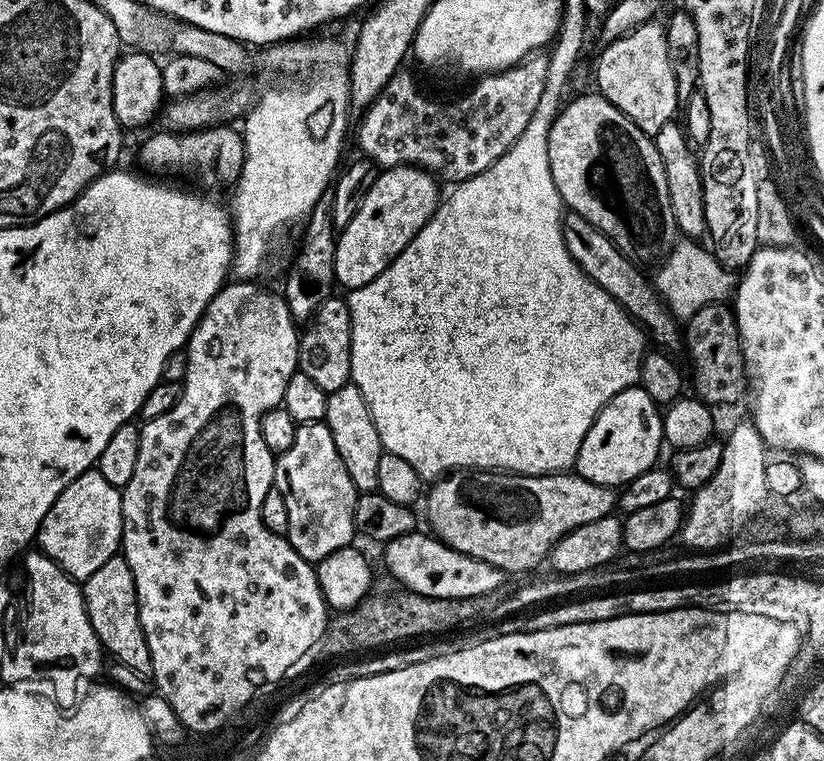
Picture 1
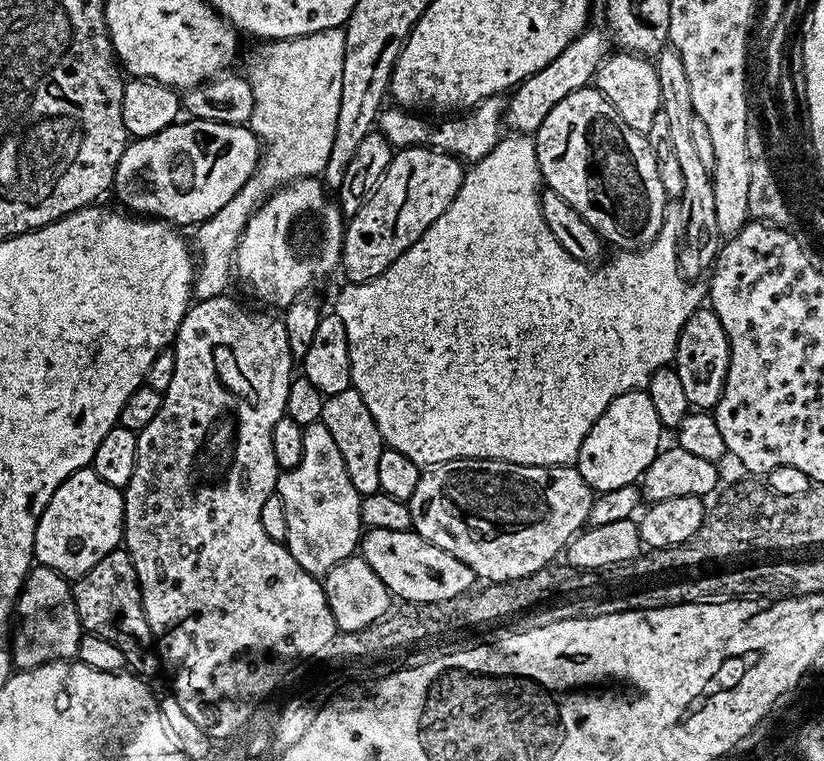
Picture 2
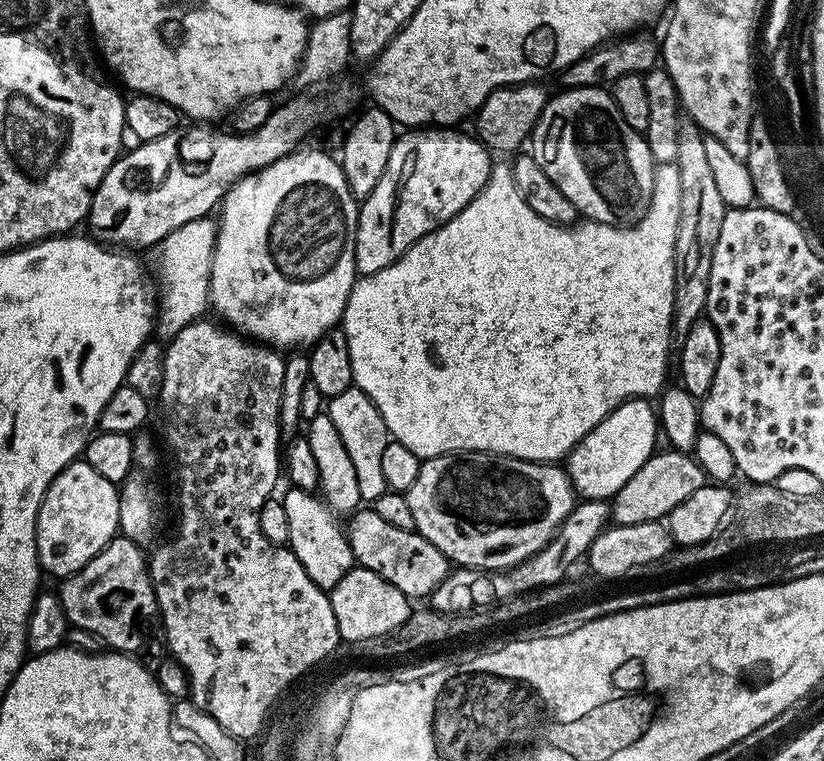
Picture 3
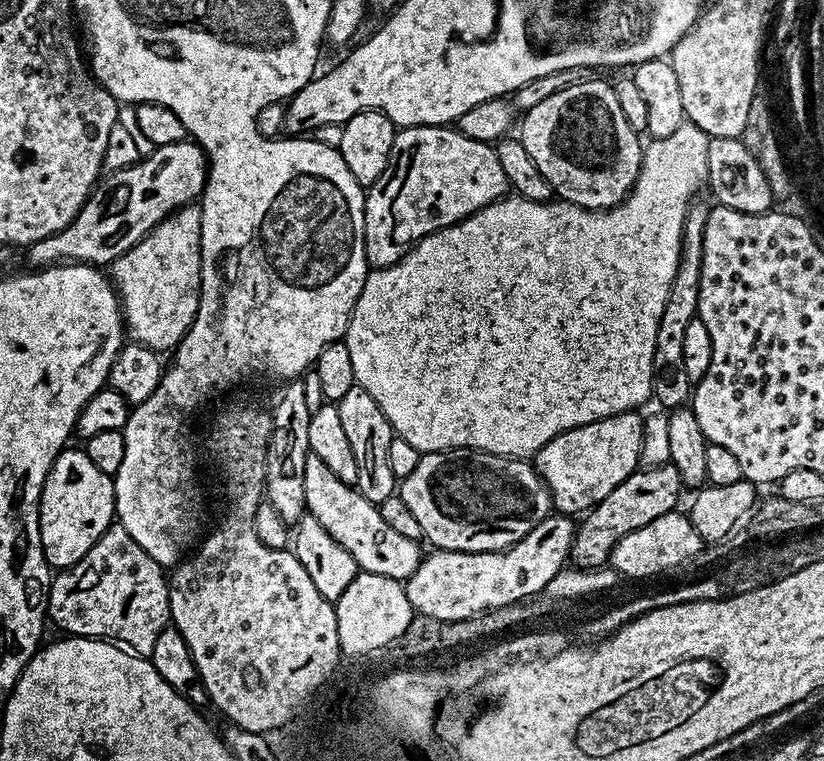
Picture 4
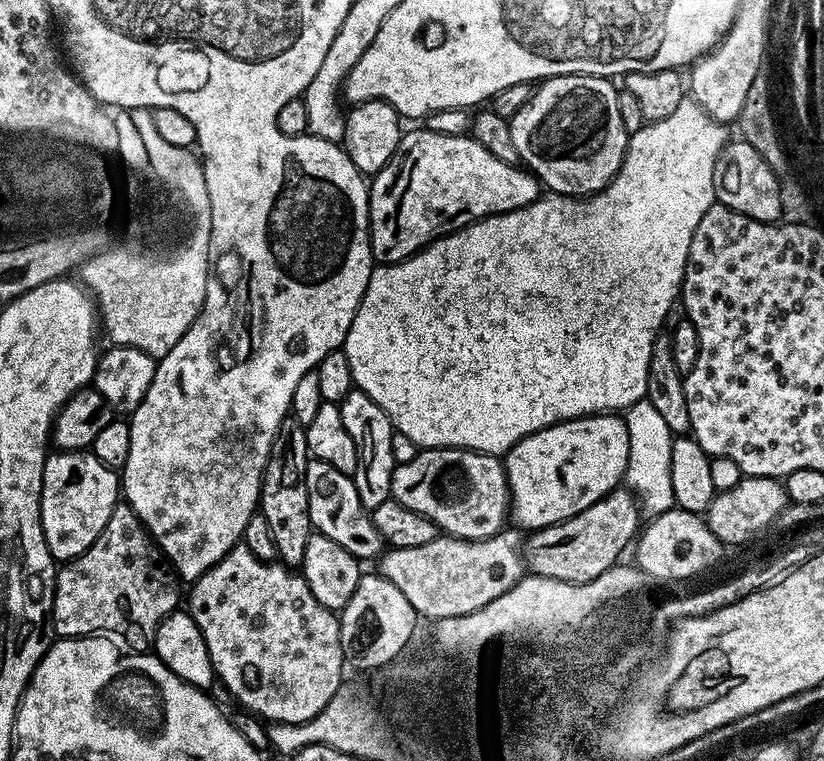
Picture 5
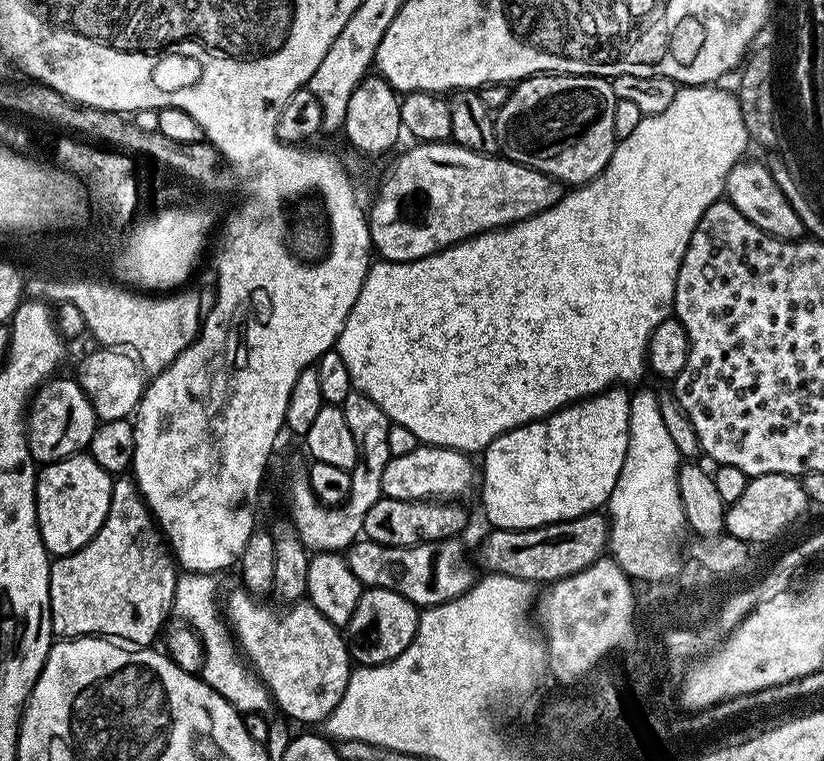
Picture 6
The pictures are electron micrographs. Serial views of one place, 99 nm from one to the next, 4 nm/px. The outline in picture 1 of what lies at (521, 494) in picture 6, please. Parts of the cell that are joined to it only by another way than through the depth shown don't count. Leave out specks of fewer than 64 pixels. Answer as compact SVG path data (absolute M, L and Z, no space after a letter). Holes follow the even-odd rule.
M627 388L600 411L590 430L586 430L586 438L582 438L582 446L576 455L575 475L607 488L626 486L657 463L656 455L660 452L660 444L664 443L661 409L644 388Z

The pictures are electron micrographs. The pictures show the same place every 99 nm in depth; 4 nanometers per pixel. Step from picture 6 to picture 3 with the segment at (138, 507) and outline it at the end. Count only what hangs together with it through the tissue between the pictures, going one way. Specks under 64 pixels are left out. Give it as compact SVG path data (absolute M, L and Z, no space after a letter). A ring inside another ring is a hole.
M117 534L82 570L72 576L63 577L58 595L66 610L66 618L73 629L81 628L84 632L93 632L100 640L105 640L109 649L125 654L140 654L143 648L152 644L152 639L158 636L161 627L160 607L154 594L152 579L148 573L148 560L145 549L126 535Z

